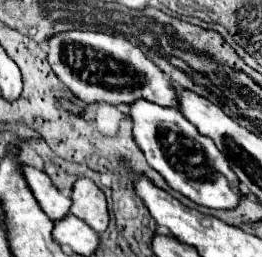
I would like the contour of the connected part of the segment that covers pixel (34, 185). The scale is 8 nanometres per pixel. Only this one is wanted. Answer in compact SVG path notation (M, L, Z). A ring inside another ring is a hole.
M20 165L20 171L22 171L28 187L32 189L38 205L42 207L42 211L52 221L64 217L70 211L70 205L72 205L70 197L60 195L60 191L52 185L50 177L44 171L34 169L34 167L28 167L28 165Z

